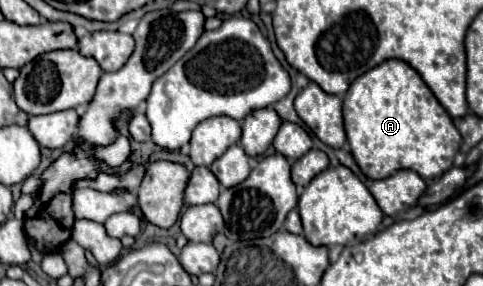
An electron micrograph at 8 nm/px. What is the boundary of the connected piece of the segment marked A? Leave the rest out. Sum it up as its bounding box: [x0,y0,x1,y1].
[343,60,461,180]

